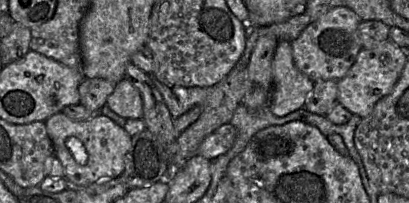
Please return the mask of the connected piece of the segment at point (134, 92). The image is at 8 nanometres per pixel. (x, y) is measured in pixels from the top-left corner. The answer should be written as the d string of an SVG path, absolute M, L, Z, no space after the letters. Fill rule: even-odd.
M126 78L116 84L113 92L107 97L106 105L116 114L127 120L143 117L141 93Z

